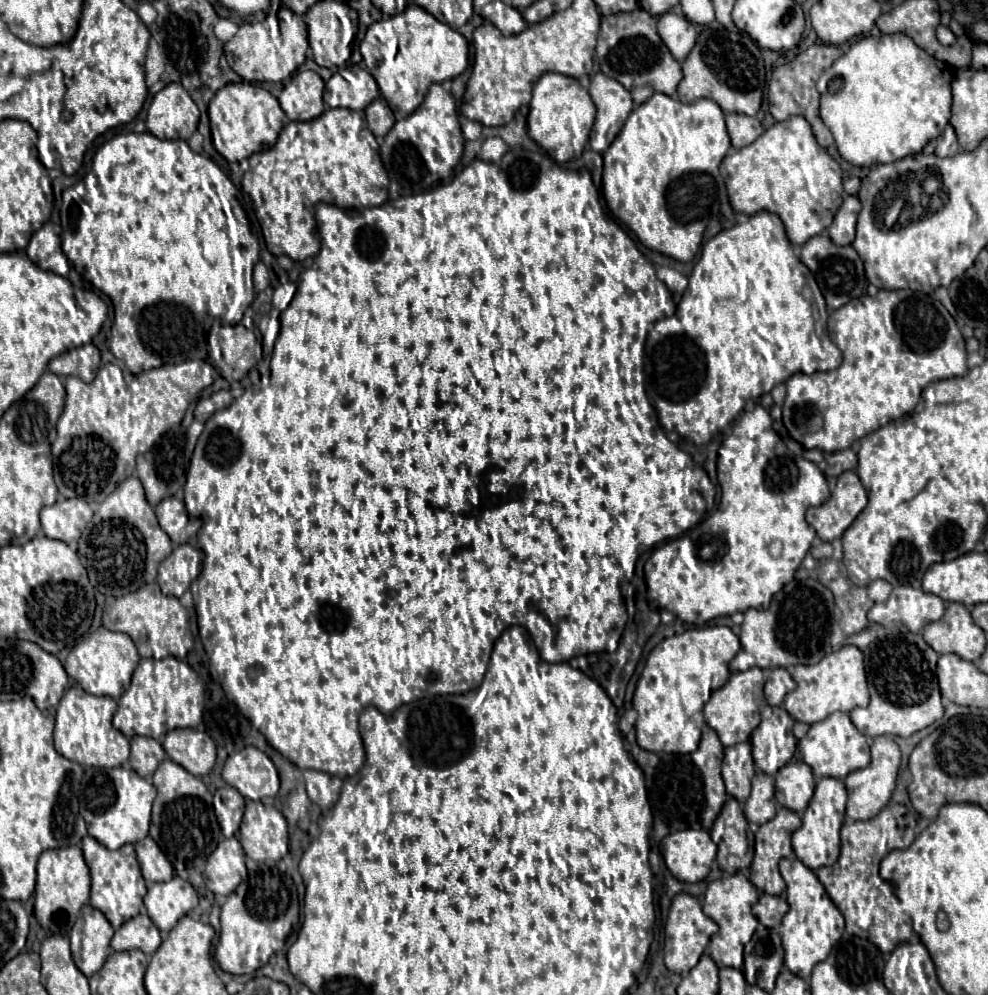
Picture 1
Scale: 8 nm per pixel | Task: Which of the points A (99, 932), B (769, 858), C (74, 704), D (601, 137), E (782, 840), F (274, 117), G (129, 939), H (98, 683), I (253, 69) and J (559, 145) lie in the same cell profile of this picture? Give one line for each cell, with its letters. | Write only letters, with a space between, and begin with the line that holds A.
A
B E
C
D
F
G
H
I
J

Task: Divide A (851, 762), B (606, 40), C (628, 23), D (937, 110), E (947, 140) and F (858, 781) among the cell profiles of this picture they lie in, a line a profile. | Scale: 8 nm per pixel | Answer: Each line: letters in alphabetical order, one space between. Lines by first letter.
A
B C
D
E
F

